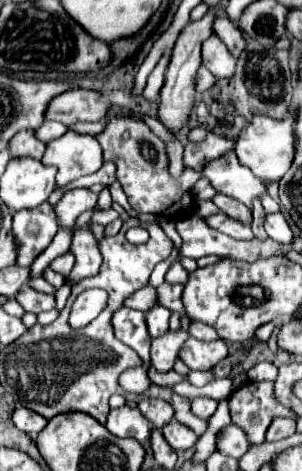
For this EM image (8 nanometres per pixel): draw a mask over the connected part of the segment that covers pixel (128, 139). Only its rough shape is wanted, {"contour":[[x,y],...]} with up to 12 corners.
{"contour":[[108,114],[96,140],[136,212],[192,210],[194,170],[174,180],[166,144],[138,116]]}

